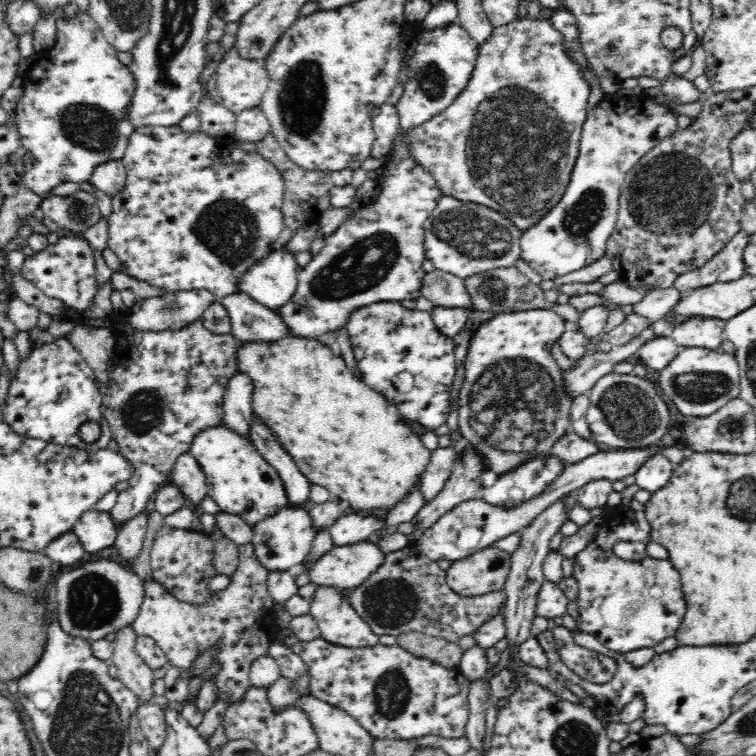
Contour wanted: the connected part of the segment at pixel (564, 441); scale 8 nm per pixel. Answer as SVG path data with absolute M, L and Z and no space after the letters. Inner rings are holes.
M570 430L568 434L564 434L560 440L550 448L550 454L556 460L559 460L564 466L572 463L580 462L583 458L597 453L600 445L595 445L589 439L586 439L574 430Z

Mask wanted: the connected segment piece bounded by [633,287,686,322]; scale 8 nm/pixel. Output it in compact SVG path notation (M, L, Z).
M676 287L652 290L639 303L634 304L633 312L652 322L662 320L680 304L685 293Z

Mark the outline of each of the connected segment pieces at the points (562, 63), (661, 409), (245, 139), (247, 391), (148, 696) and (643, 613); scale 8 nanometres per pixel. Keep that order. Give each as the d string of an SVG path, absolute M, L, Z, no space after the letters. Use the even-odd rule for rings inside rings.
M516 18L516 22L510 22L510 24L494 28L492 38L486 40L484 46L479 46L479 54L478 58L476 58L474 70L472 70L472 76L463 94L447 110L444 110L443 114L432 118L432 121L426 122L423 126L407 133L405 137L407 139L404 140L411 146L411 152L417 159L417 164L424 166L425 170L428 170L436 177L438 188L442 189L442 194L500 211L502 215L512 222L512 225L516 226L516 229L522 232L532 229L562 198L579 156L581 133L590 110L587 103L590 92L589 87L580 79L578 70L580 66L572 63L564 55L564 51L562 51L563 40L562 34L548 23L548 18L541 21Z
M605 374L589 390L590 406L587 412L587 423L591 434L600 445L610 446L611 450L642 449L650 447L658 442L669 427L670 415L666 406L666 400L660 398L654 390L651 377L637 378L630 374Z
M259 107L237 115L234 137L241 144L256 144L270 133L270 124Z
M236 374L230 378L223 398L223 426L250 440L252 430L251 402L252 381L246 375Z
M133 628L123 629L116 633L117 640L114 642L114 654L112 656L113 665L116 666L118 680L128 689L136 695L136 699L140 705L145 703L151 703L154 698L154 672L153 668L150 668L135 651L135 643L137 635L134 633Z
M630 505L608 506L604 514L598 534L592 542L581 550L575 557L573 578L580 585L579 600L580 617L576 620L579 630L595 637L606 649L612 652L625 654L638 650L638 648L653 648L666 638L676 636L676 630L680 628L686 612L686 602L682 596L680 576L678 570L670 562L641 558L639 561L628 561L621 556L619 550L635 542L647 544L651 541L651 524L646 518L645 512L635 511Z

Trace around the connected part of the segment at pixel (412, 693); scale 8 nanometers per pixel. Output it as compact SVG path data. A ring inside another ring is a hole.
M322 638L311 642L300 641L292 648L292 653L300 656L308 667L311 694L330 707L344 710L376 739L460 738L466 734L466 722L471 714L468 701L471 681L458 668L444 668L428 658L416 658L397 645L378 644L354 649L332 645Z

